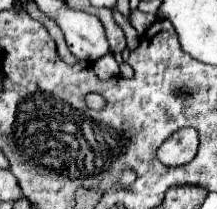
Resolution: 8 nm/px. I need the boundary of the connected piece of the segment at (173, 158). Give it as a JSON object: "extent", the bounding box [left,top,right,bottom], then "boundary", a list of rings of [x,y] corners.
{"extent":[158,129,198,165],"boundary":[[[178,129],[164,145],[158,149],[158,159],[164,165],[182,165],[188,163],[198,149],[198,133],[196,129]]]}

